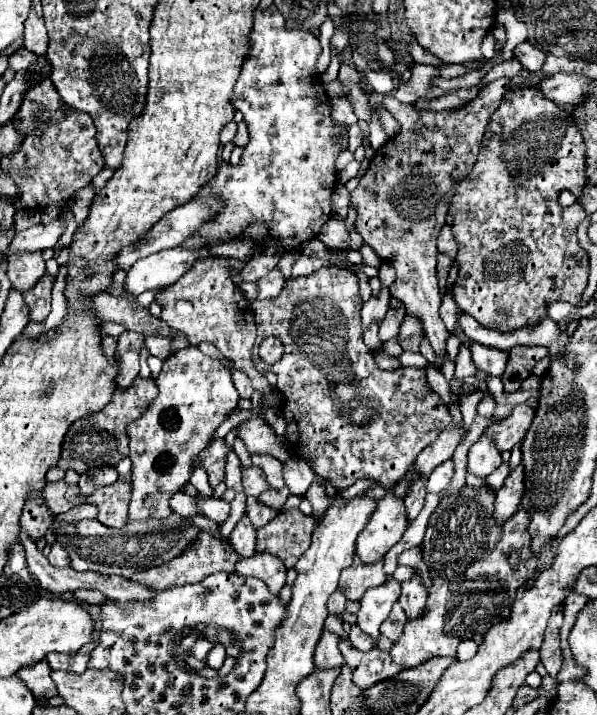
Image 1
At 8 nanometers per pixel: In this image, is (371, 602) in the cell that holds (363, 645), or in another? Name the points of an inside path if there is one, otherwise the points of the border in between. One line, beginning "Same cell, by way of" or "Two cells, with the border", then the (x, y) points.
Two cells, with the border (357, 624), (364, 633), (370, 635), (377, 642)

